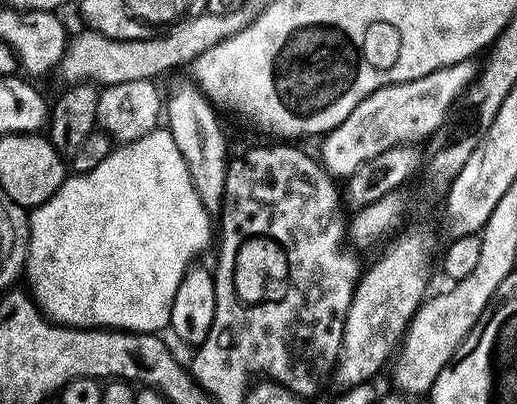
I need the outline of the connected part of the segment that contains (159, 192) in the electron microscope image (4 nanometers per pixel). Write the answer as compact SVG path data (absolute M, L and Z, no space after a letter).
M164 127L152 129L143 139L126 141L118 144L113 152L95 167L95 171L87 171L66 176L65 181L51 195L51 199L38 205L29 213L29 255L25 258L24 276L29 276L28 292L37 306L50 321L59 325L68 325L78 329L123 329L130 333L157 333L164 330L169 323L171 303L175 299L175 291L179 291L179 283L190 272L189 264L204 251L210 248L209 221L211 215L203 207L195 187L191 183L191 175L187 171L187 163L183 163L183 155L179 155L179 147L175 147L175 139L171 139L169 130Z

